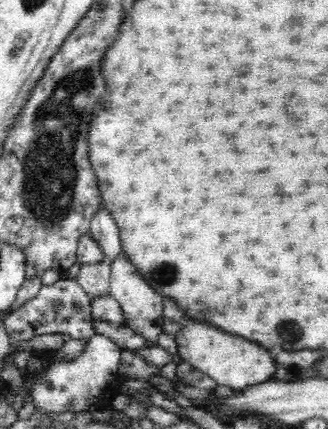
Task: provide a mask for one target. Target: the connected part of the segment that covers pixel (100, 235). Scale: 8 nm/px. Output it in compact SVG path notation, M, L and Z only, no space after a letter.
M100 203L98 211L96 211L94 217L92 217L90 235L100 243L102 251L106 253L106 259L104 259L104 261L106 261L108 265L112 265L112 261L124 251L124 247L122 247L124 241L122 241L120 235L118 235L118 225L116 225L116 221L114 221L110 209L104 207L102 203Z

